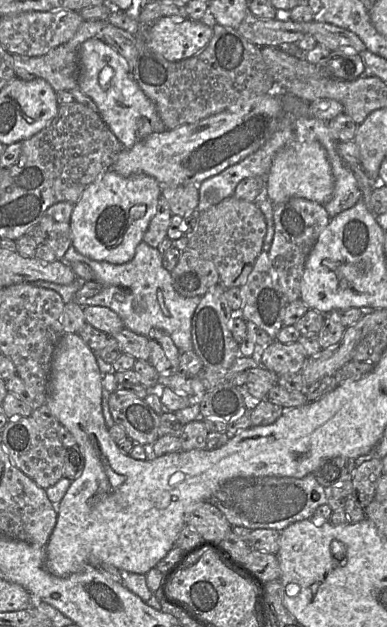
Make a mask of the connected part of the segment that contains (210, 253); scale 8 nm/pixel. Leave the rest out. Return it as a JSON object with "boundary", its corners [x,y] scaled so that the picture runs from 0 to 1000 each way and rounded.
{"boundary":[[[599,313],[519,338],[501,367],[473,376],[486,380],[486,396],[506,399],[556,423],[568,453],[592,461],[625,458],[636,451],[677,402],[687,367],[687,351],[661,324]]]}

